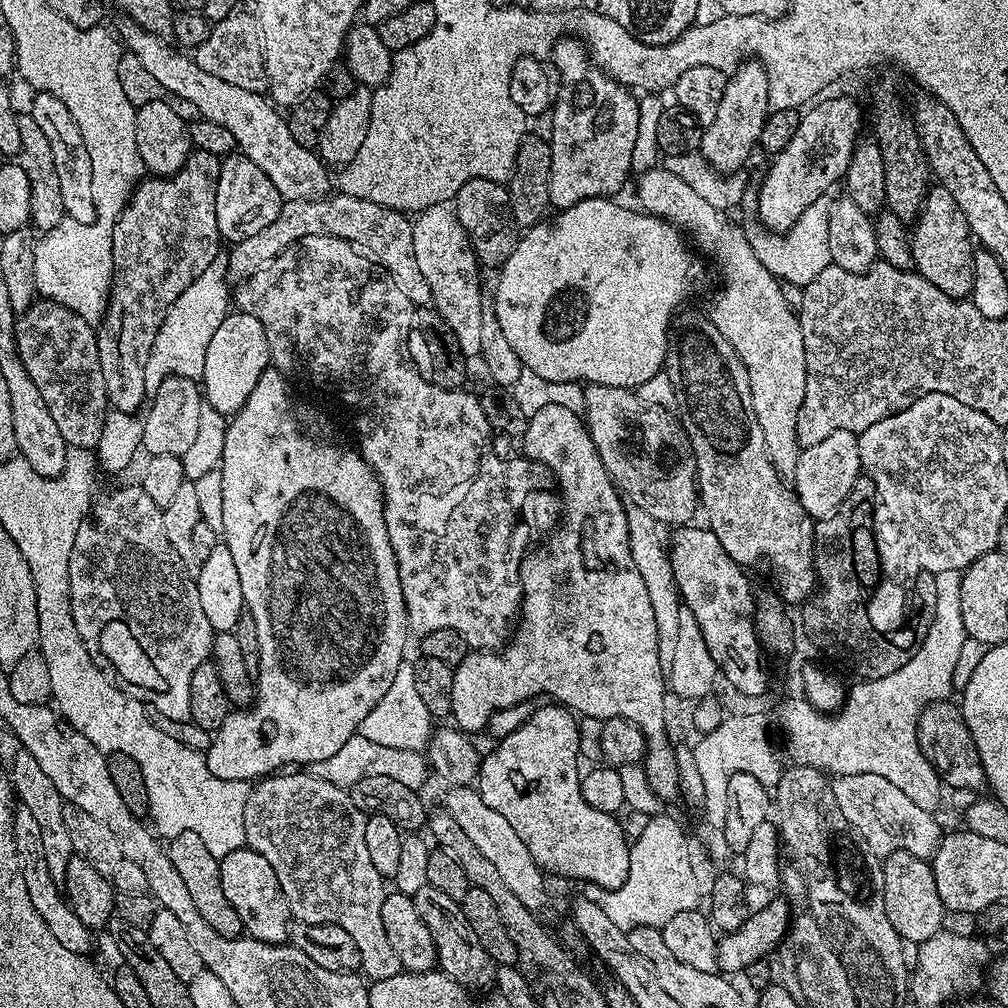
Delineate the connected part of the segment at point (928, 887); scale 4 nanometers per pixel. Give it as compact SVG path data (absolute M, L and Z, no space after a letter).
M895 852L882 860L884 873L884 909L890 926L897 931L902 941L917 946L932 939L945 927L946 909L938 898L938 886L934 886L932 865L909 852Z

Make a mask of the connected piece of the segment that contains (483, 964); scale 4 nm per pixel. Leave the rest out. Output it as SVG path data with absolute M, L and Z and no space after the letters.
M427 884L412 897L412 905L418 910L422 922L426 922L430 938L434 938L439 971L446 973L463 988L491 989L496 979L497 965L493 964L490 954L482 950L482 942L478 942L478 934L474 934L470 922L465 918L461 901L450 898L447 894L442 894L442 890L434 890L434 886Z

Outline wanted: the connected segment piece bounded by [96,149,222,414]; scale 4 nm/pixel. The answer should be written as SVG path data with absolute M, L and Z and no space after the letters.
M195 149L186 158L186 162L182 166L182 170L190 168L190 178L196 170L196 184L163 184L159 178L145 178L136 186L136 191L132 193L132 197L128 199L128 204L120 211L120 217L116 220L114 226L114 234L112 235L112 288L108 291L108 308L104 312L104 319L98 325L96 332L98 358L101 360L101 370L103 381L105 382L105 392L108 395L109 405L118 411L129 413L139 413L139 408L145 407L149 394L146 390L146 362L147 355L150 354L151 347L154 344L155 335L158 334L159 327L164 324L166 314L170 310L170 306L174 306L174 302L182 294L182 290L186 290L186 286L190 286L200 277L210 266L210 262L214 262L214 258L221 255L222 241L220 239L220 231L218 230L218 218L216 217L216 195L218 194L218 174L220 173L221 157L207 153L206 150Z

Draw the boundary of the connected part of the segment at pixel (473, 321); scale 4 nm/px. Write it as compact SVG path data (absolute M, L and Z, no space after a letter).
M447 203L430 206L425 212L419 213L411 221L412 233L414 234L414 258L418 258L418 270L422 270L422 278L432 291L431 307L454 330L454 338L458 338L458 346L465 358L479 357L482 350L482 314L486 310L484 296L480 293L480 272L482 265L476 259L476 251L468 242L466 230L458 222L455 211Z

